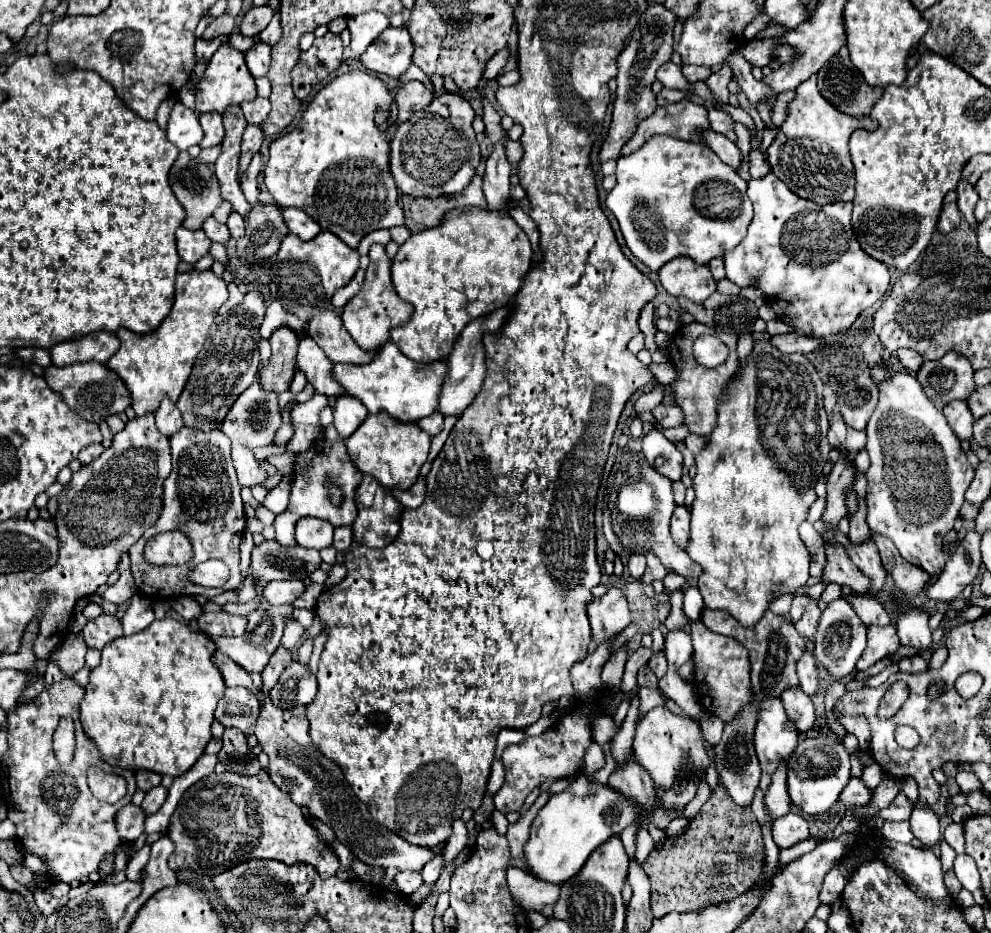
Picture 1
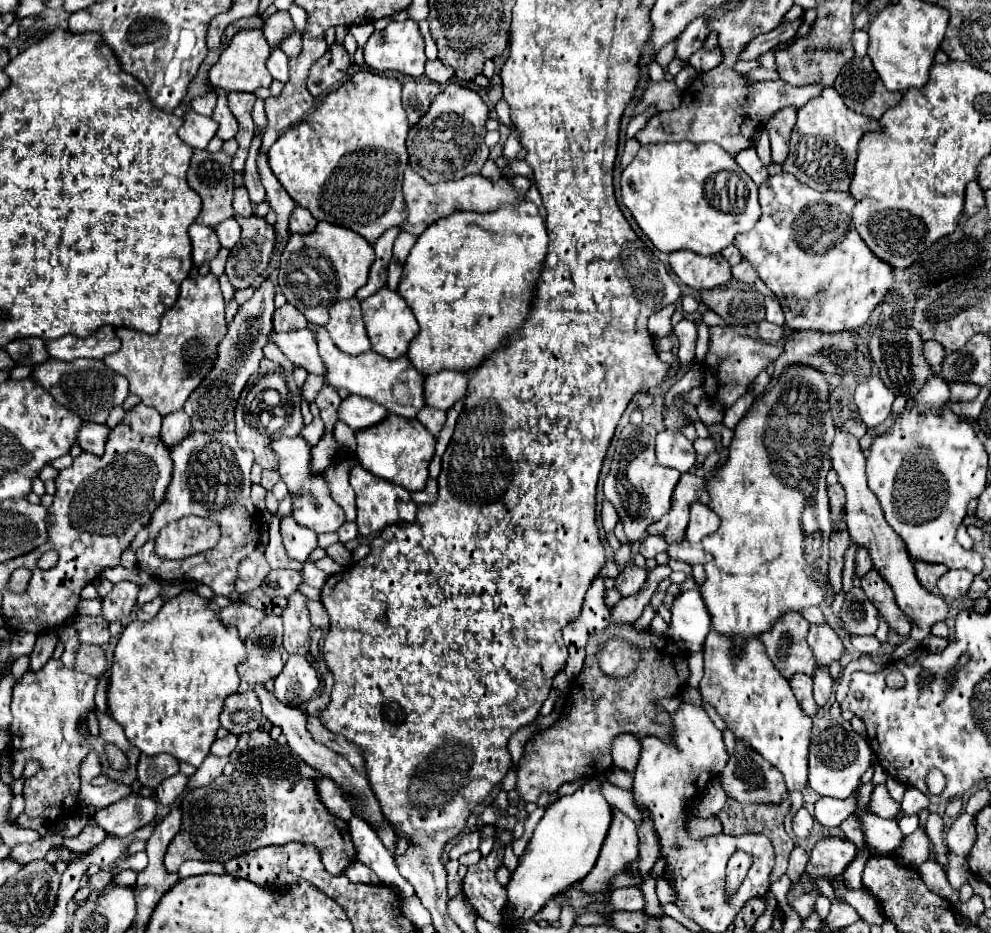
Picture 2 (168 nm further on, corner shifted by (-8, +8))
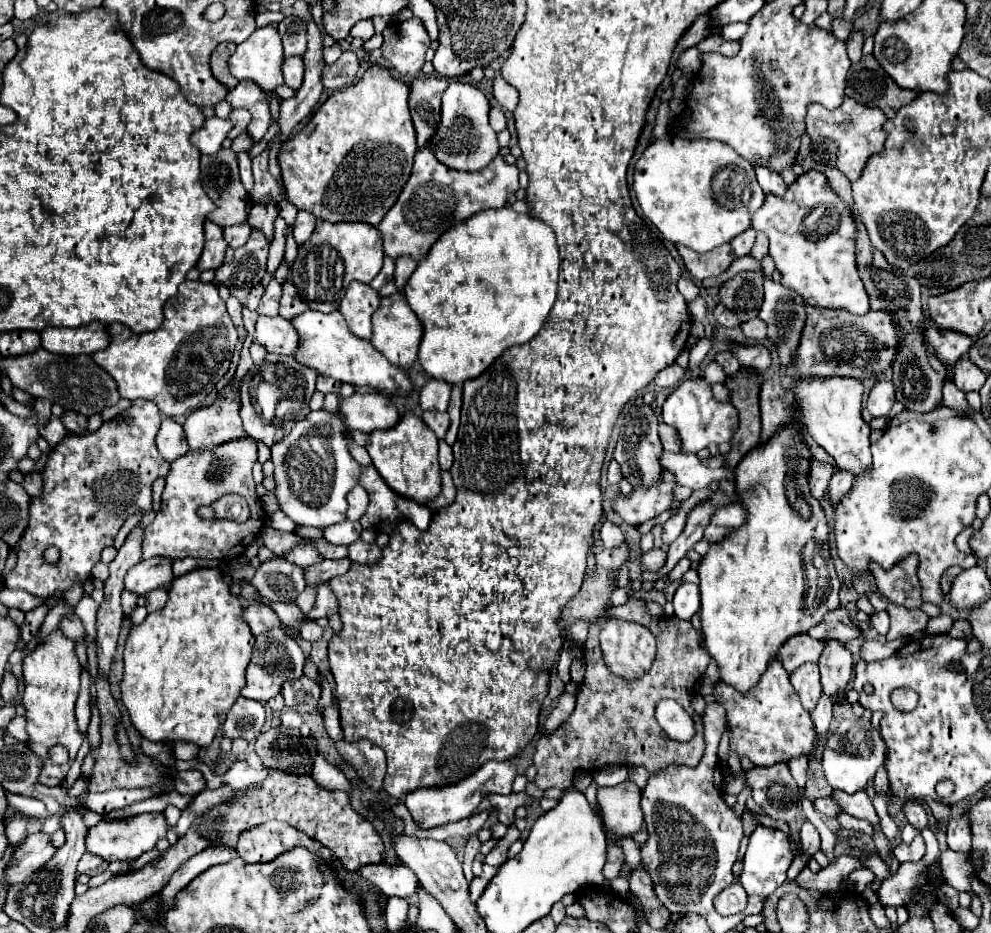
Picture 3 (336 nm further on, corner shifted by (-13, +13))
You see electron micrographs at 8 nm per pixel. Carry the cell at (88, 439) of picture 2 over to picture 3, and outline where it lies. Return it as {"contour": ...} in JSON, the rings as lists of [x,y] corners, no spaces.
{"contour":[[[65,411],[61,415],[61,421],[65,425],[65,429],[71,435],[85,435],[87,433],[87,417],[81,413],[73,413],[73,411]]]}

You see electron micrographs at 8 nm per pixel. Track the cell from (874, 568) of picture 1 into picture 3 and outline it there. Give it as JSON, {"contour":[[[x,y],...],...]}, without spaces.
{"contour":[[[889,603],[887,613],[891,617],[891,629],[887,633],[887,639],[899,639],[899,637],[909,637],[921,629],[925,629],[929,615],[921,613],[921,609],[907,609],[897,603]]]}

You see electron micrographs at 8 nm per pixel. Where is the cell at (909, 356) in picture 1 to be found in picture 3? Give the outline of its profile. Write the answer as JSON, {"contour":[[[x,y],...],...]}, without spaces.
{"contour":[[[933,323],[927,325],[927,343],[935,349],[937,359],[945,365],[955,365],[969,351],[969,347],[973,345],[973,341],[969,341],[969,337],[961,337],[959,333],[949,333],[947,329],[937,329]]]}

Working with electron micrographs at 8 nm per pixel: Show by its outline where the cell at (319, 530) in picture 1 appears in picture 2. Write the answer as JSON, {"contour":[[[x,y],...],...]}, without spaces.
{"contour":[[[298,434],[294,438],[278,438],[278,440],[274,440],[272,448],[278,454],[276,472],[286,482],[288,492],[292,496],[292,516],[294,516],[294,520],[300,526],[306,526],[306,528],[314,530],[316,534],[336,532],[346,522],[346,518],[344,518],[344,512],[340,510],[340,506],[330,496],[324,472],[320,470],[320,472],[312,474],[312,446]]]}

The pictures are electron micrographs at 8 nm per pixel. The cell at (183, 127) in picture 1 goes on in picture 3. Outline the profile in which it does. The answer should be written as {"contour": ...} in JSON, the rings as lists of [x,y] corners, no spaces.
{"contour":[[[217,115],[207,117],[203,127],[191,135],[191,143],[205,155],[213,155],[221,149],[221,141],[231,131],[233,123],[229,119],[219,119]]]}

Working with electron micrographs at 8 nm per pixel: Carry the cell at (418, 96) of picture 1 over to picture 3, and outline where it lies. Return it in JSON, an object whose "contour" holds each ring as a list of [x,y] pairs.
{"contour":[[[415,77],[411,81],[409,109],[413,125],[417,131],[419,147],[425,147],[433,129],[437,127],[441,113],[441,95],[447,89],[449,81],[443,77]]]}

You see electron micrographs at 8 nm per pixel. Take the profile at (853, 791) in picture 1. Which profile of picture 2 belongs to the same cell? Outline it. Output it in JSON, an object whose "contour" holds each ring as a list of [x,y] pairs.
{"contour":[[[852,794],[850,798],[846,800],[838,800],[838,798],[820,798],[816,802],[816,820],[826,826],[826,828],[834,828],[834,826],[840,826],[842,820],[846,820],[852,810],[856,806],[856,794]]]}

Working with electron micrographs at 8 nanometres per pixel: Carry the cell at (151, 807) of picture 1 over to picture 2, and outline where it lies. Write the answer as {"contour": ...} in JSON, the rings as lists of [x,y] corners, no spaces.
{"contour":[[[174,774],[170,778],[166,778],[158,788],[156,788],[156,800],[162,806],[170,806],[176,802],[176,798],[184,792],[188,784],[188,776],[184,774]]]}

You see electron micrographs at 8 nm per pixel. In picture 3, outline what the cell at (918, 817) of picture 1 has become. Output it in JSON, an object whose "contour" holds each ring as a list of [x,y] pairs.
{"contour":[[[943,851],[939,857],[939,865],[941,865],[941,873],[945,877],[945,881],[955,887],[957,891],[967,891],[971,895],[975,895],[971,891],[971,877],[975,875],[975,867],[973,863],[969,863],[969,857],[963,853],[955,853],[955,851]]]}

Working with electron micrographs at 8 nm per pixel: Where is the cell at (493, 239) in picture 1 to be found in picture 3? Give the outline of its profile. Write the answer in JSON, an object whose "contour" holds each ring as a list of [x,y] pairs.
{"contour":[[[503,207],[503,209],[485,209],[457,225],[453,225],[449,231],[445,231],[429,249],[429,253],[417,263],[417,269],[413,271],[413,275],[409,277],[409,281],[403,287],[403,295],[407,297],[407,303],[411,305],[411,309],[417,313],[417,317],[423,321],[423,339],[419,345],[419,363],[423,365],[423,369],[433,375],[433,379],[441,379],[447,381],[451,385],[461,385],[467,379],[475,379],[479,377],[485,369],[489,369],[489,365],[493,365],[507,349],[515,347],[515,345],[525,345],[529,343],[537,331],[543,327],[555,297],[557,297],[557,275],[559,275],[559,253],[557,253],[557,241],[555,241],[555,233],[549,225],[545,225],[543,221],[539,221],[537,217],[531,217],[529,213],[517,213],[511,207]]]}

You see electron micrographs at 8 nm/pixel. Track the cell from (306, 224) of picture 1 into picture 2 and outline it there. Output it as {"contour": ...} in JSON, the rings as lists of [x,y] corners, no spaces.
{"contour":[[[296,208],[294,212],[292,212],[292,216],[290,216],[290,232],[298,232],[298,234],[308,234],[308,232],[312,232],[314,228],[316,228],[316,220],[312,218],[312,214],[308,212],[308,210],[304,210],[304,208]]]}

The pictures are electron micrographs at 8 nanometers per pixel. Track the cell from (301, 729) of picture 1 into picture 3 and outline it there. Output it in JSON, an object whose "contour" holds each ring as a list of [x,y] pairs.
{"contour":[[[357,739],[351,743],[337,741],[335,747],[373,791],[381,789],[385,777],[385,753],[375,743],[369,739]]]}

